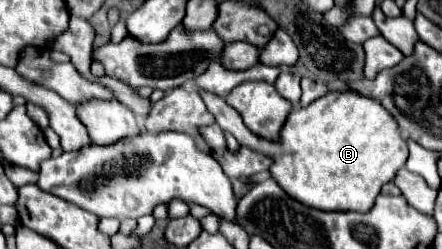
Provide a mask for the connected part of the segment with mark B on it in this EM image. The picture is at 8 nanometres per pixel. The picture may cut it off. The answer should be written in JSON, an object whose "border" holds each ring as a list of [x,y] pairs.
{"border":[[[199,91],[207,109],[215,115],[217,125],[229,131],[243,147],[267,155],[273,165],[271,177],[305,207],[319,211],[359,211],[373,207],[381,187],[389,183],[407,161],[407,143],[399,135],[395,119],[377,99],[357,93],[331,91],[315,99],[307,107],[293,109],[279,133],[277,141],[269,141],[251,133],[241,117],[217,95]]]}

